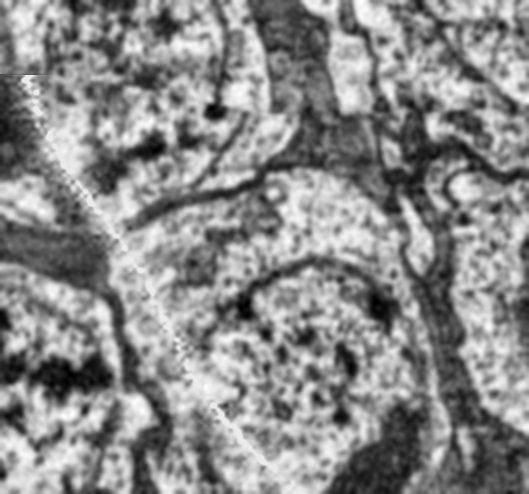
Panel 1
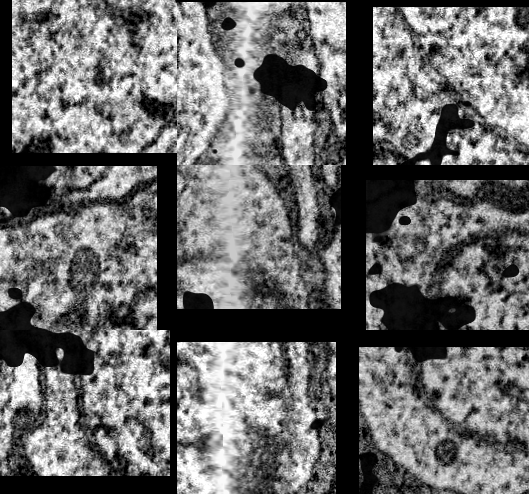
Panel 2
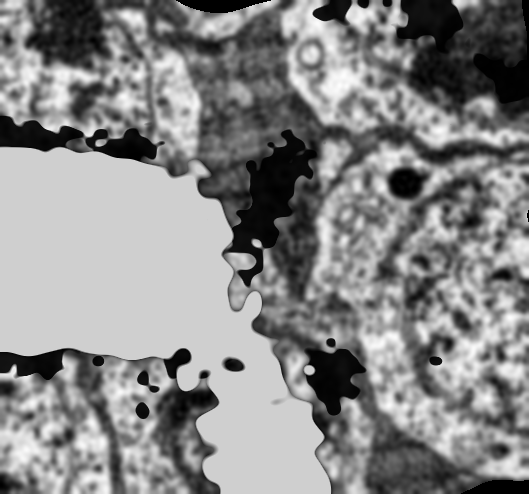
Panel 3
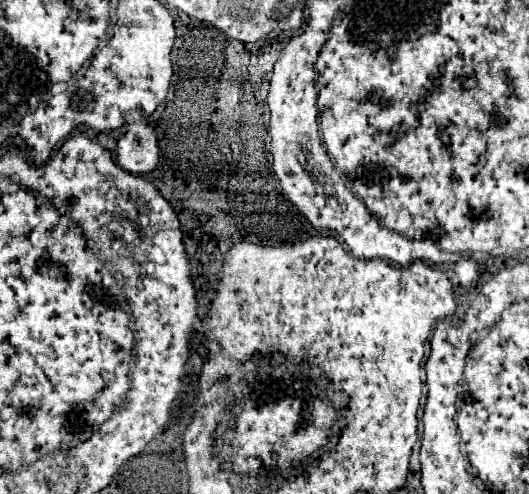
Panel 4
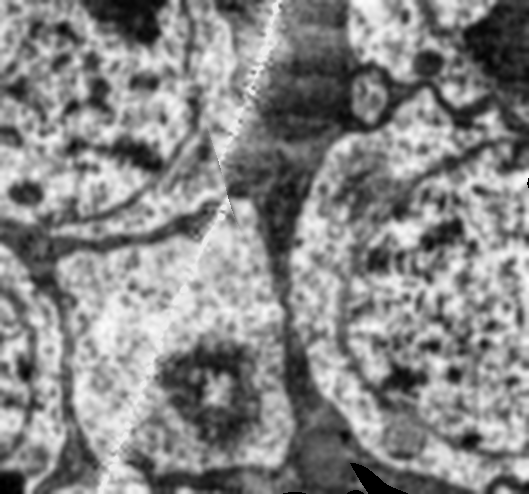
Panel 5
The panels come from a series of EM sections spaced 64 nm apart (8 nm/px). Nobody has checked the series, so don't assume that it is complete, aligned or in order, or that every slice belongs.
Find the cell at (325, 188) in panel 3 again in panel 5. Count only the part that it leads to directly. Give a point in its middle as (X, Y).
(370, 98)

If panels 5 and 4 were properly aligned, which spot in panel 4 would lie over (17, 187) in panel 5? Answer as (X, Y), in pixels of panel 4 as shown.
(491, 215)

